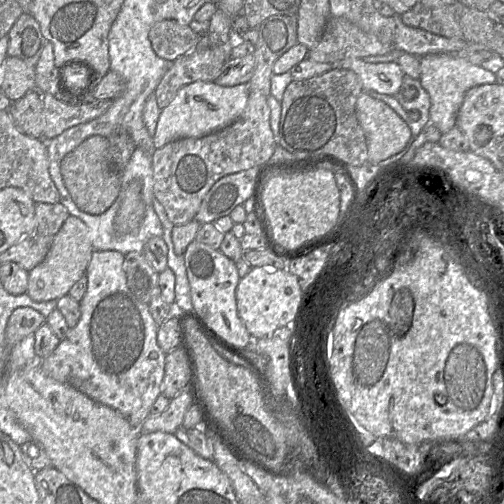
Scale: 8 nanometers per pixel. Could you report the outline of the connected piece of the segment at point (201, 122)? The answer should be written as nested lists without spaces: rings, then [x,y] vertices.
[[[196,81],[181,87],[173,100],[161,110],[153,136],[156,149],[181,138],[201,138],[223,130],[233,124],[244,112],[248,97],[248,84],[220,86],[214,81]]]

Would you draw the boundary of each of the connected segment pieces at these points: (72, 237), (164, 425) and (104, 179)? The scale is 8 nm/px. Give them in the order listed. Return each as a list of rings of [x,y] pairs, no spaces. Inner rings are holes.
[[[70,215],[57,232],[45,259],[28,272],[27,294],[35,302],[58,300],[85,275],[94,251],[85,223]]]
[[[186,389],[170,400],[167,409],[157,416],[148,416],[141,424],[139,433],[165,432],[174,434],[182,426],[184,415],[192,405]]]
[[[93,135],[69,152],[61,161],[61,172],[67,192],[79,210],[91,215],[104,213],[120,193],[120,174],[108,159],[108,148],[108,138]]]

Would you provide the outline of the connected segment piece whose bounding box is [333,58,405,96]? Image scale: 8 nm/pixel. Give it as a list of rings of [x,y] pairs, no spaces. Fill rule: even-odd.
[[[346,58],[333,64],[334,68],[354,71],[360,78],[363,91],[395,96],[403,82],[404,72],[397,62],[368,63],[362,59]]]

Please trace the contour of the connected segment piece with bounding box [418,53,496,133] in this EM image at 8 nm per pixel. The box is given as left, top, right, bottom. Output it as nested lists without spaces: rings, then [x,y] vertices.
[[[431,53],[418,57],[421,75],[419,81],[430,97],[430,122],[441,133],[446,133],[456,125],[458,111],[466,92],[479,85],[494,84],[496,74],[482,67],[471,64],[467,58],[460,58],[449,53]]]

